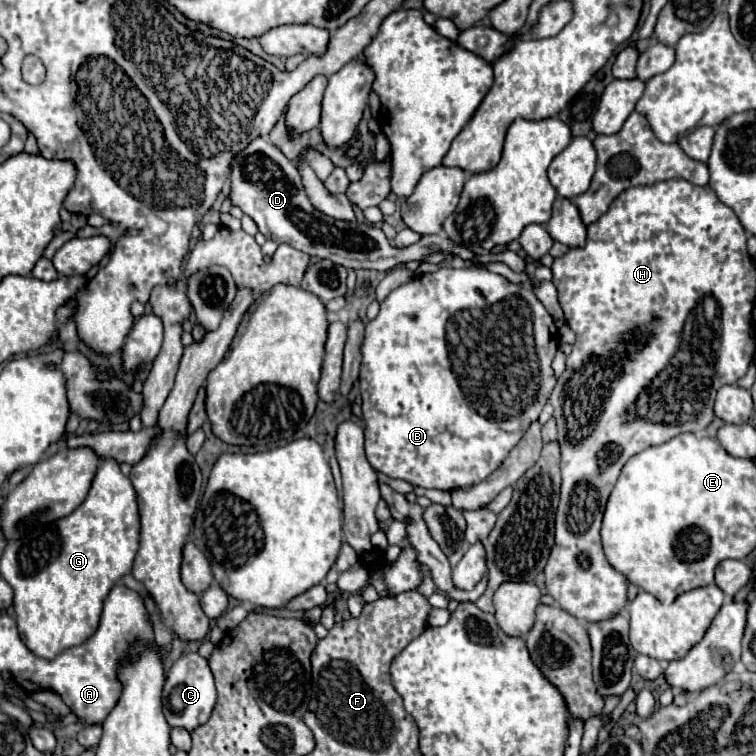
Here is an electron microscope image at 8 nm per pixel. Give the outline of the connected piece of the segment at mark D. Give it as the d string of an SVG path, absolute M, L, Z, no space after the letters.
M266 138L252 140L242 152L234 156L228 174L228 186L228 198L232 206L238 206L244 214L248 214L268 240L274 240L278 244L286 242L296 250L302 250L310 256L332 260L334 264L340 264L344 268L388 272L394 266L406 264L410 260L422 260L432 252L452 254L462 260L476 258L476 254L470 248L458 246L456 242L448 240L444 232L438 236L422 236L416 244L408 248L394 248L388 244L384 232L376 226L360 222L342 222L324 216L322 212L316 212L316 208L312 208L304 192L298 168Z

